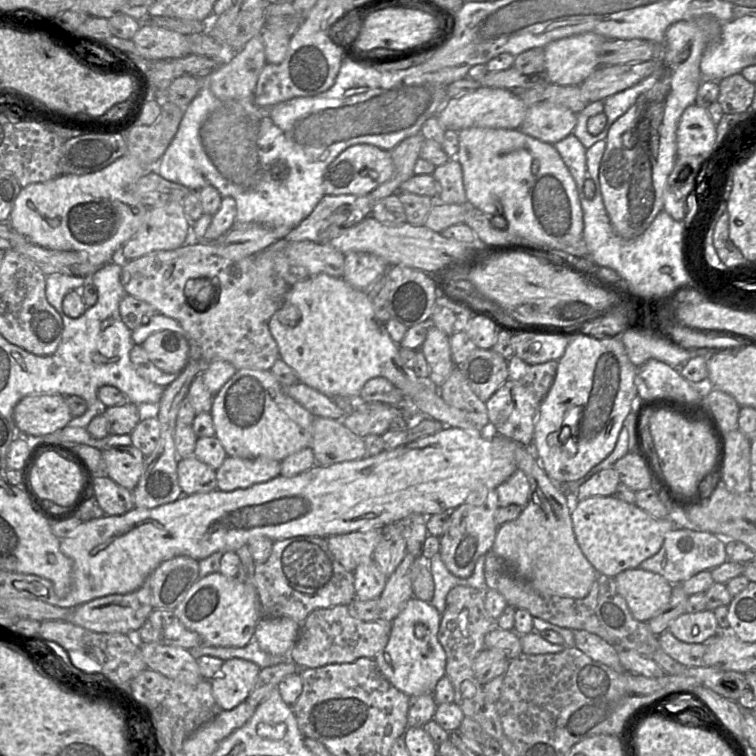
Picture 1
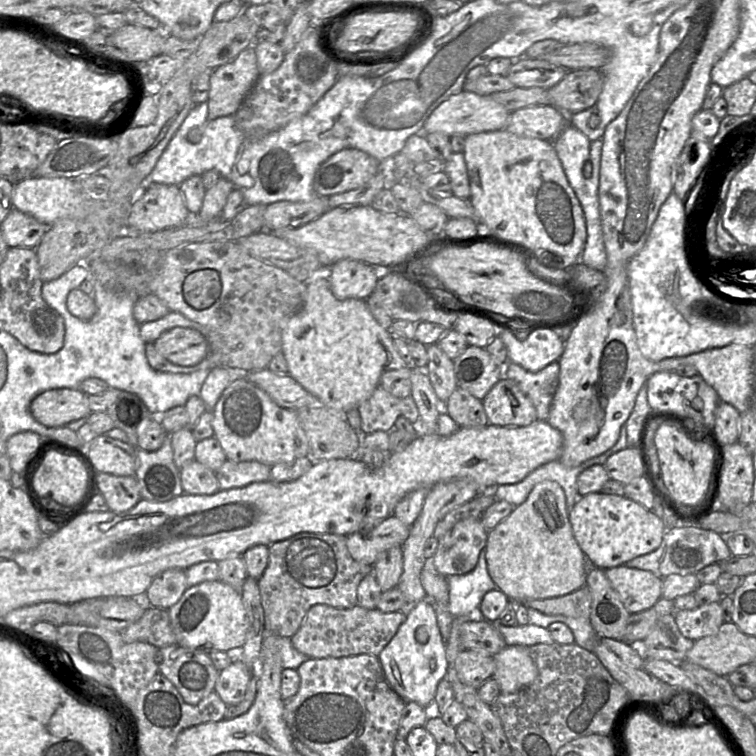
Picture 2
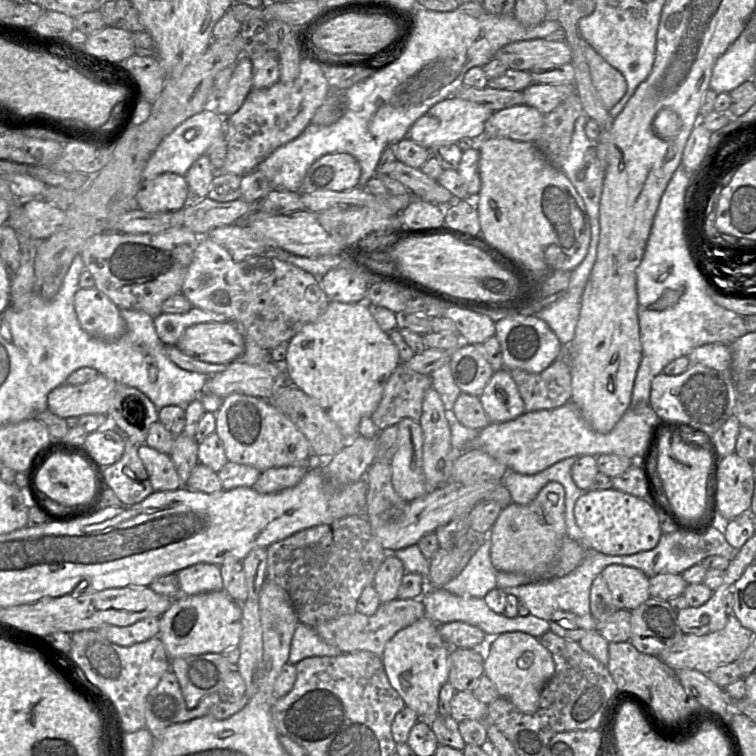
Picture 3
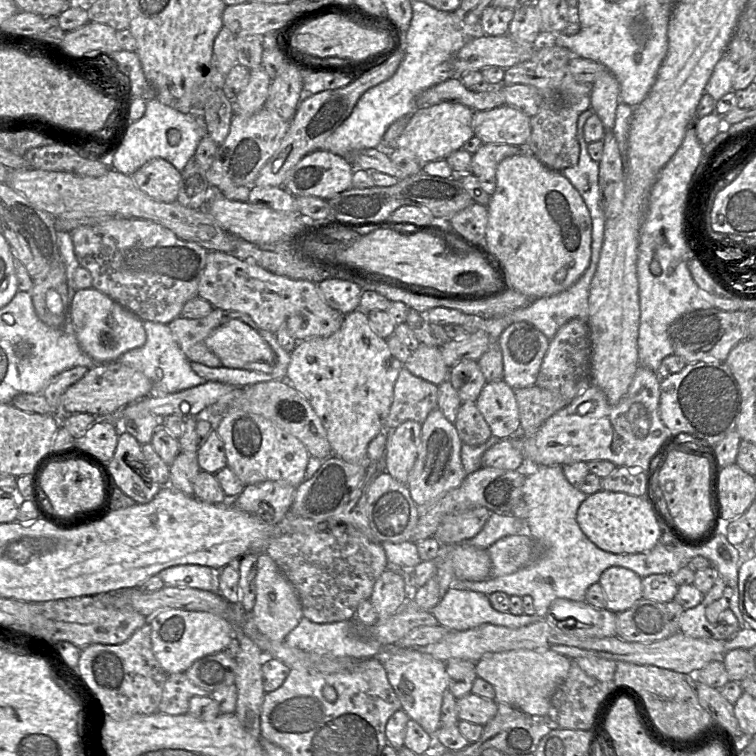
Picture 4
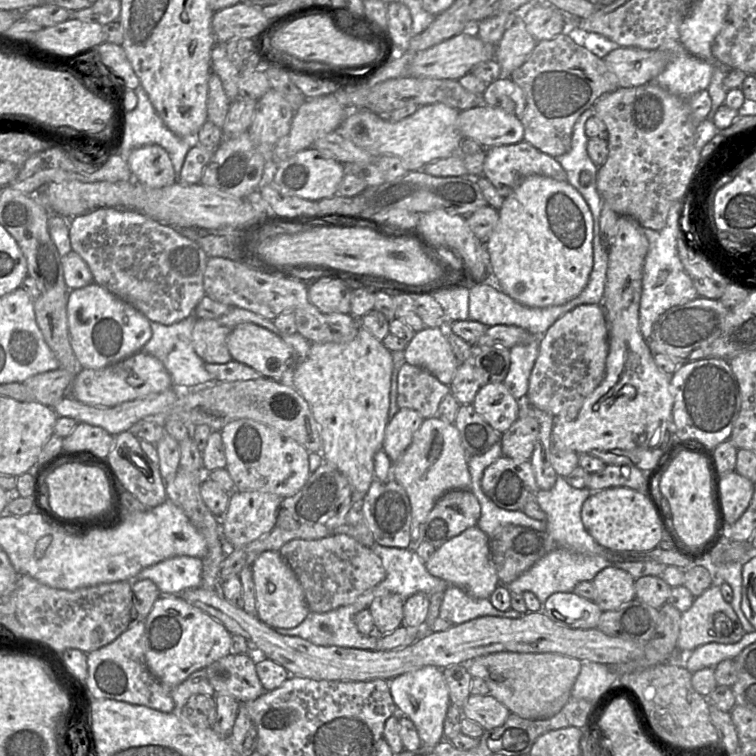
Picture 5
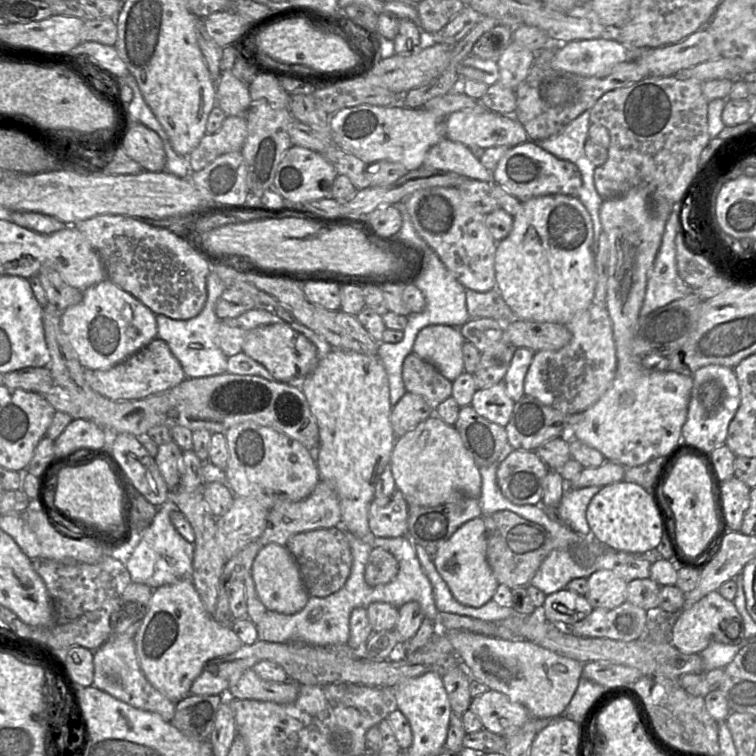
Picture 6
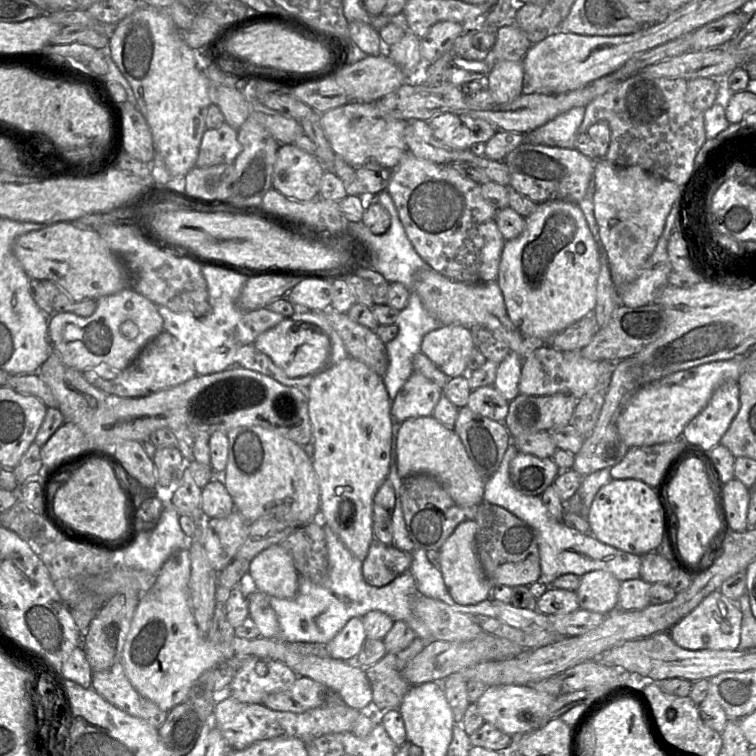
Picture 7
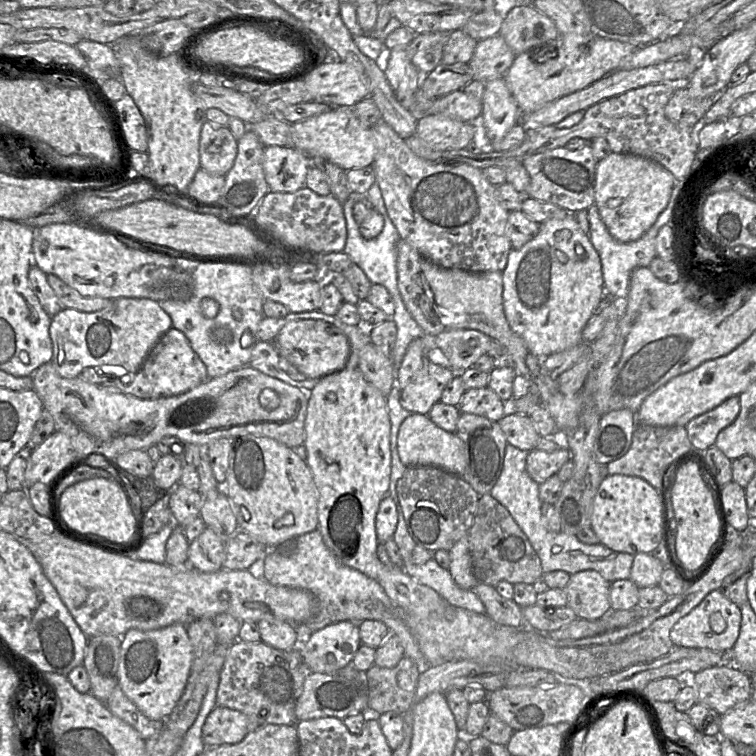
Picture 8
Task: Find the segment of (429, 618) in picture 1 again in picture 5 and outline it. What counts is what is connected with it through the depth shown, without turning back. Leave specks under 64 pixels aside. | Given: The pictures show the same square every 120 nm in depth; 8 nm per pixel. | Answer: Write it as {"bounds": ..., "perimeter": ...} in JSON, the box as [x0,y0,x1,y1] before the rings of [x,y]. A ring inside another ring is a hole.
{"bounds":[389,666,451,746],"perimeter":[[[426,666],[394,677],[389,684],[398,714],[406,716],[413,722],[422,744],[435,746],[441,742],[444,739],[444,720],[451,704],[442,669]]]}

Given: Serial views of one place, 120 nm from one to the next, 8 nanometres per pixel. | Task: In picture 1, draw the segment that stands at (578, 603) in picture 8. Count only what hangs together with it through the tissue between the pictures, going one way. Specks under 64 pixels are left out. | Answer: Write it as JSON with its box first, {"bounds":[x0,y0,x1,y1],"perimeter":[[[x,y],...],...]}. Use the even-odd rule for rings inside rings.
{"bounds":[614,567,673,622],"perimeter":[[[640,567],[622,571],[614,577],[619,594],[625,599],[632,616],[641,622],[648,622],[669,603],[673,584],[658,573]]]}

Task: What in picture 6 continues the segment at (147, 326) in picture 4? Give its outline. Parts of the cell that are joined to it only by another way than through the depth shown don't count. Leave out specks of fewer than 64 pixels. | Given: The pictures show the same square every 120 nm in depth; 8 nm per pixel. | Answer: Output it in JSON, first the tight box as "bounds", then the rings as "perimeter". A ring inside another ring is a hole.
{"bounds":[156,271,228,378],"perimeter":[[[210,271],[207,276],[207,301],[203,310],[189,320],[176,320],[163,314],[156,315],[157,338],[165,341],[173,355],[179,360],[187,378],[199,378],[227,373],[228,357],[219,347],[220,321],[215,306],[226,287],[219,276]]]}

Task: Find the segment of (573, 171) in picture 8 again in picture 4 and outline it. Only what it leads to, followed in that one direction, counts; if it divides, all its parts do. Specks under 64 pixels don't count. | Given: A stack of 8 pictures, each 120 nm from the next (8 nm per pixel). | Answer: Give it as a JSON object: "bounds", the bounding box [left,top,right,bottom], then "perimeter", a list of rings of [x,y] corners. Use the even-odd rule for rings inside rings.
{"bounds":[471,144,524,195],"perimeter":[[[482,144],[472,155],[471,173],[478,178],[488,195],[494,194],[496,190],[496,170],[499,163],[522,152],[524,148],[508,144]]]}

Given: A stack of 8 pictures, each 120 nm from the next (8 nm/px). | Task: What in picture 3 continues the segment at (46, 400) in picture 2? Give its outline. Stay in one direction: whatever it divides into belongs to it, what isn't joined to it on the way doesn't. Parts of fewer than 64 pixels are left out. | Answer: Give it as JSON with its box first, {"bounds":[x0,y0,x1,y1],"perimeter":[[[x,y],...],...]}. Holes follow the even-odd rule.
{"bounds":[47,375,119,419],"perimeter":[[[104,375],[79,385],[62,384],[47,395],[47,410],[66,419],[87,414],[104,414],[112,404],[119,384]]]}

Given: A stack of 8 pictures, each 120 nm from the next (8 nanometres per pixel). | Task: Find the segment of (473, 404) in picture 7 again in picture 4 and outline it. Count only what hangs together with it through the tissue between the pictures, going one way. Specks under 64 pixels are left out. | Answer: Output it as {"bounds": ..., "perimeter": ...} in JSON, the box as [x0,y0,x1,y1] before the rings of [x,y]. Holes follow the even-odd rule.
{"bounds":[475,379,520,439],"perimeter":[[[503,379],[486,382],[475,403],[493,436],[504,439],[518,434],[520,418],[515,389]]]}

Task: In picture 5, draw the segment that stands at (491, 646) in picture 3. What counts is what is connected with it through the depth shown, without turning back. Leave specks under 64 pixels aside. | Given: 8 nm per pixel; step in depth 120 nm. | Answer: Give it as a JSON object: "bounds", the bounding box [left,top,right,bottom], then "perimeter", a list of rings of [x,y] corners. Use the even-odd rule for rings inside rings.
{"bounds":[466,652,582,720],"perimeter":[[[496,652],[477,657],[466,665],[471,676],[483,679],[489,695],[506,706],[510,713],[538,720],[553,717],[569,701],[582,662],[558,653]]]}

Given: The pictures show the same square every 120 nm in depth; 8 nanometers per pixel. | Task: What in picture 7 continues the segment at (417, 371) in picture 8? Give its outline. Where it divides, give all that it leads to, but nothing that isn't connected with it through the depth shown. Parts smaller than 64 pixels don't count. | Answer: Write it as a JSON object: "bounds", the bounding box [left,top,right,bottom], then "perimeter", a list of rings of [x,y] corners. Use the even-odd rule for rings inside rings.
{"bounds":[391,373,444,421],"perimeter":[[[412,373],[397,393],[391,406],[394,421],[431,416],[443,395],[444,388],[419,373]]]}

